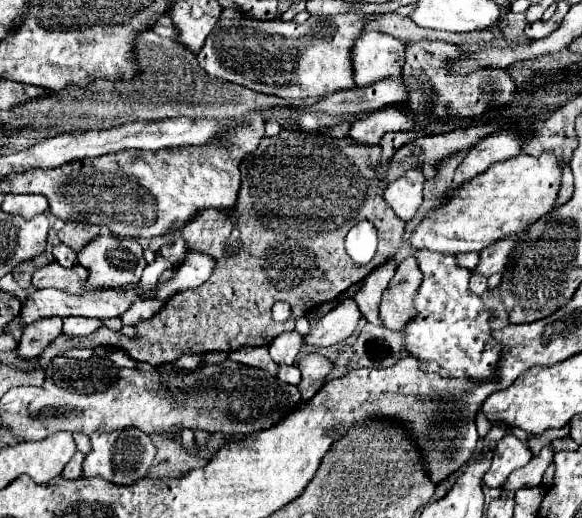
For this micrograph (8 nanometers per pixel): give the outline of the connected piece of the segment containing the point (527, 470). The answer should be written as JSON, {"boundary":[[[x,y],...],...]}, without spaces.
{"boundary":[[[549,446],[541,450],[539,456],[531,458],[531,462],[519,470],[515,470],[503,484],[505,490],[519,490],[519,488],[535,488],[541,484],[541,476],[547,470],[547,466],[553,462],[553,452]]]}

